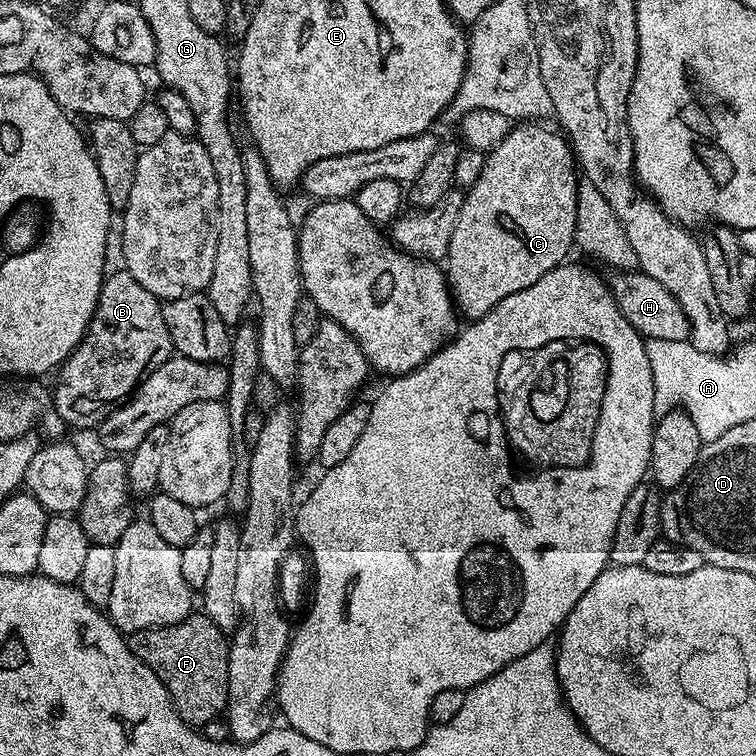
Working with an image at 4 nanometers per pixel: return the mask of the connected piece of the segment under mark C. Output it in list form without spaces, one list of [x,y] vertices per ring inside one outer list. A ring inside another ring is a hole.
[[[520,122],[508,131],[506,138],[498,142],[491,152],[487,153],[482,166],[482,174],[474,186],[464,192],[464,201],[460,207],[458,218],[454,222],[454,230],[450,234],[448,243],[448,255],[446,257],[446,279],[448,287],[452,293],[452,303],[458,309],[461,317],[469,321],[477,320],[486,315],[502,298],[510,298],[510,294],[518,294],[518,290],[526,290],[526,286],[534,286],[542,274],[550,274],[558,265],[565,263],[569,259],[568,251],[573,251],[576,238],[576,211],[578,210],[578,190],[582,183],[578,175],[578,165],[576,157],[572,154],[572,146],[567,139],[555,127],[547,128],[544,122]]]

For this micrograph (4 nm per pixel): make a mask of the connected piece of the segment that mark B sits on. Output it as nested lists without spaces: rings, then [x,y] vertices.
[[[127,270],[119,271],[105,275],[92,321],[80,344],[58,369],[60,377],[50,400],[61,420],[71,427],[80,428],[84,420],[99,417],[100,404],[116,406],[127,400],[151,369],[174,355],[161,301]]]

